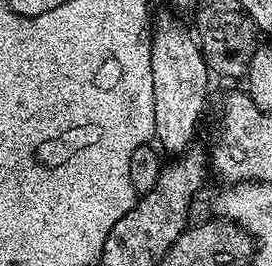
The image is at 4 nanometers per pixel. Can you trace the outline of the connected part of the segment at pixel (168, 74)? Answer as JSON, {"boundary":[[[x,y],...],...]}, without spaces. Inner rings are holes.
{"boundary":[[[166,22],[155,29],[150,44],[152,60],[152,104],[154,105],[154,138],[162,141],[161,149],[182,152],[191,145],[202,109],[206,106],[206,85],[211,71],[202,55],[202,47],[195,35],[178,22]]]}

